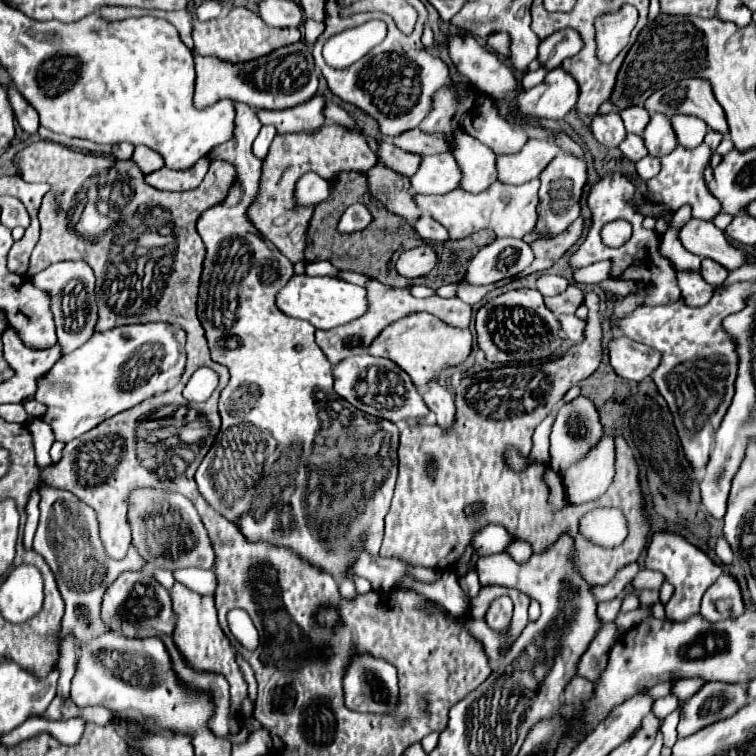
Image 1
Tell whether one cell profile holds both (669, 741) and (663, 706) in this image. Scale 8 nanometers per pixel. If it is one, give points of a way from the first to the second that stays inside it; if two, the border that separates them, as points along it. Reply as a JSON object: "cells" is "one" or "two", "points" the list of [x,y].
{"cells":"two","points":[[661,720],[665,719],[677,708],[679,700]]}

